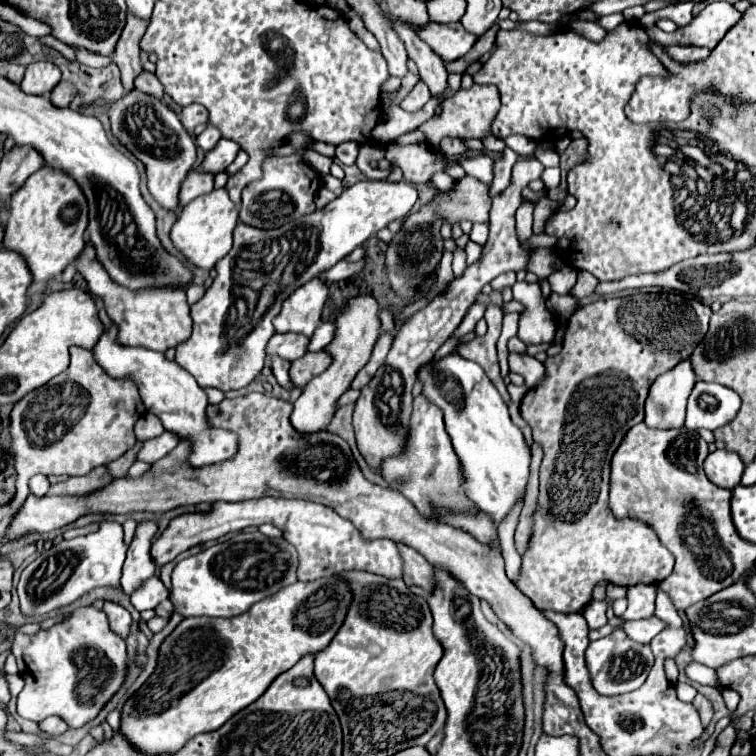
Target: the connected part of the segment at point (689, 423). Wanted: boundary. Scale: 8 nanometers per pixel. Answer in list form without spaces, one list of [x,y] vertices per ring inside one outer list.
[[[697,380],[687,406],[685,428],[717,430],[729,424],[741,406],[741,398],[727,386]]]

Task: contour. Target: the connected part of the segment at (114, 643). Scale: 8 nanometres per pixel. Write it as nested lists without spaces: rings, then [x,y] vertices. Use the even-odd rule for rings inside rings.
[[[77,608],[63,624],[41,630],[35,636],[15,634],[11,652],[17,658],[25,688],[17,696],[17,714],[41,722],[47,716],[63,718],[71,728],[83,728],[123,688],[129,674],[125,640],[111,632],[105,612]]]

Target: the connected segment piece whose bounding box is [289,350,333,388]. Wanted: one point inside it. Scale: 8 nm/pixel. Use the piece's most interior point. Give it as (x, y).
(313, 363)

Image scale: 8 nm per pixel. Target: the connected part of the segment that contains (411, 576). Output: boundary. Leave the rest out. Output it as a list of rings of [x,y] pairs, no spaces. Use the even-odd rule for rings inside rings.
[[[397,544],[397,546],[405,564],[403,582],[407,582],[407,586],[421,586],[425,592],[431,594],[431,590],[435,588],[435,576],[431,564],[417,550],[405,544]]]

